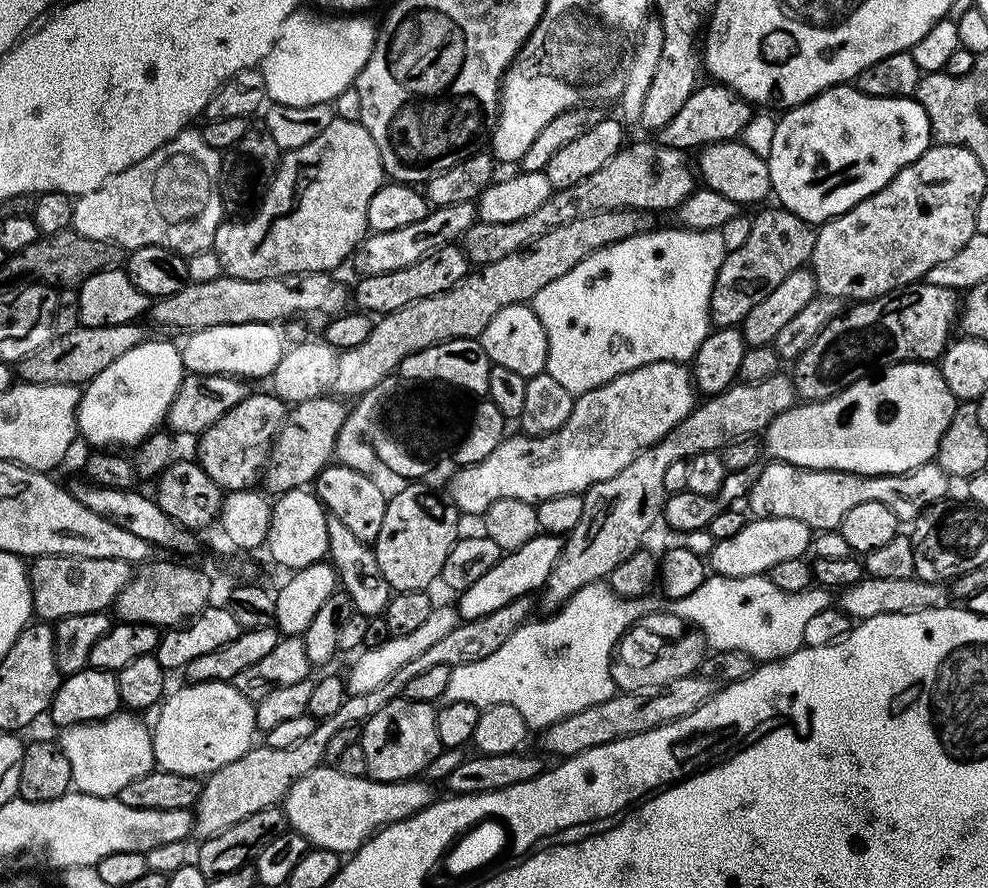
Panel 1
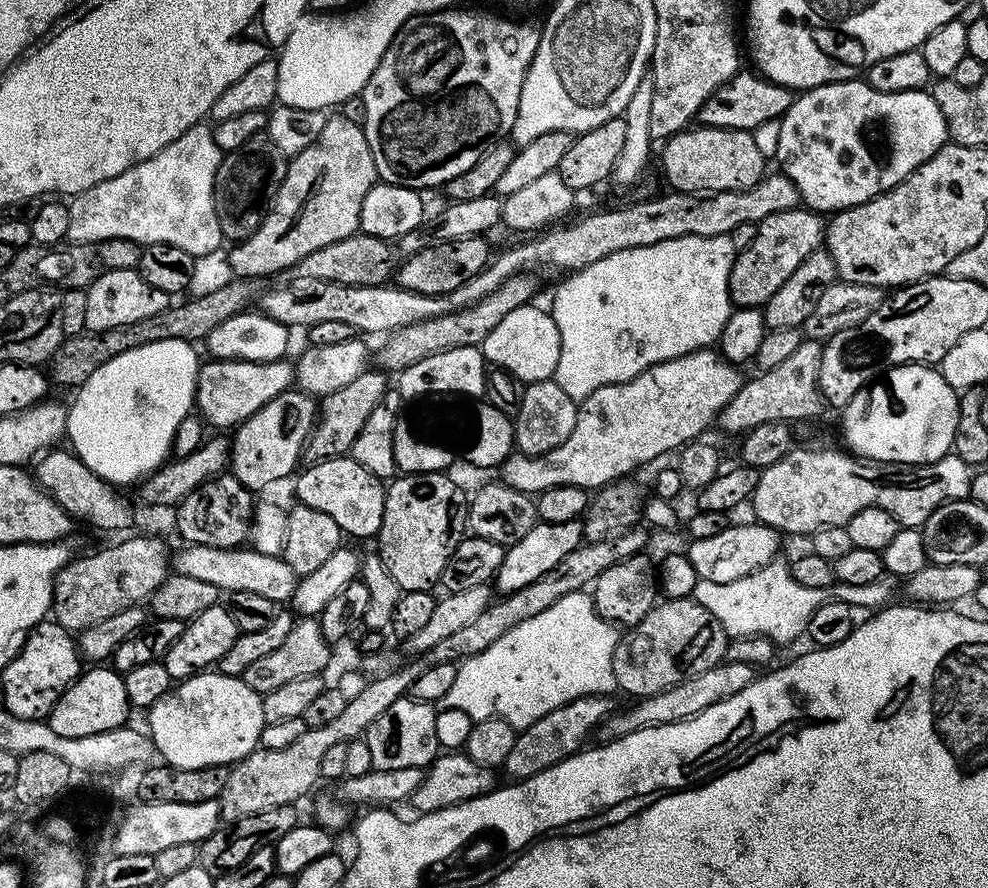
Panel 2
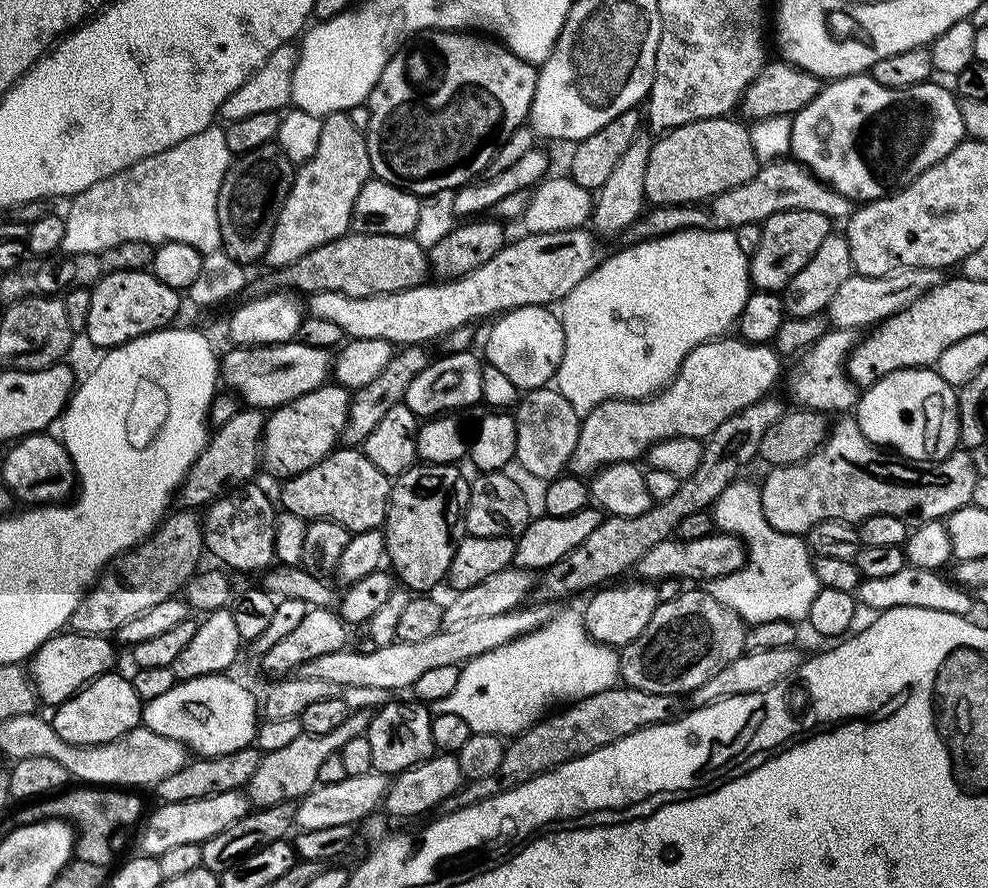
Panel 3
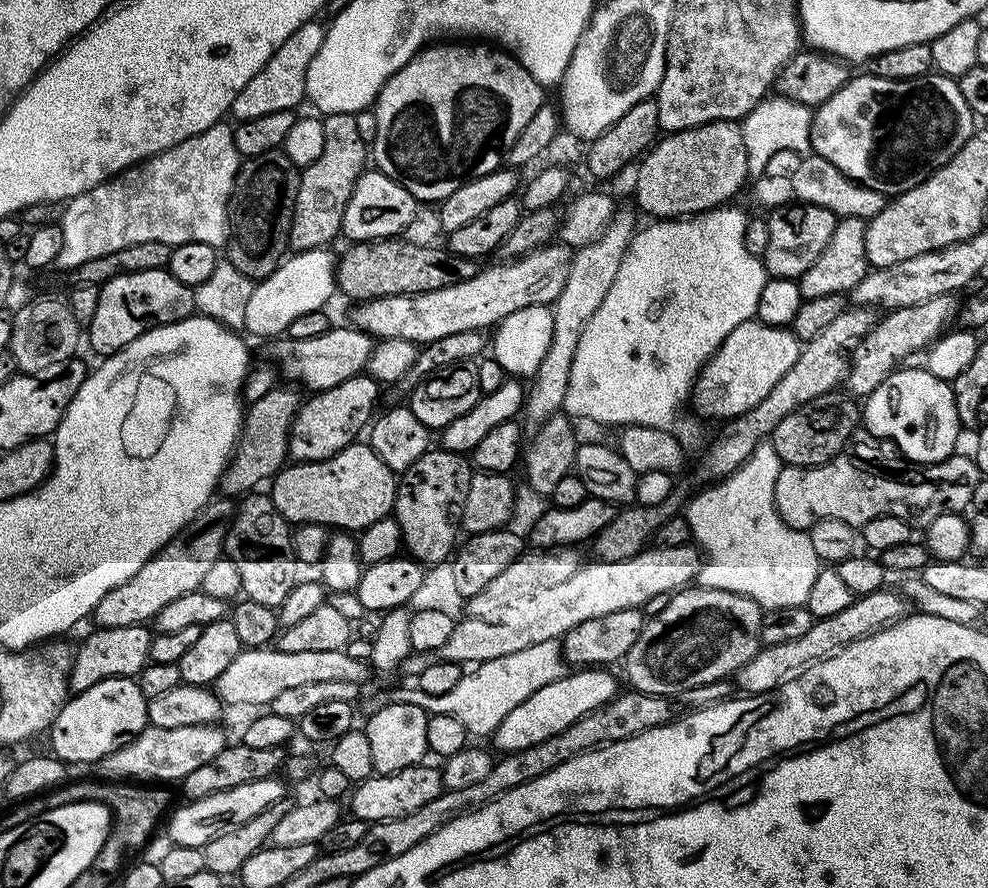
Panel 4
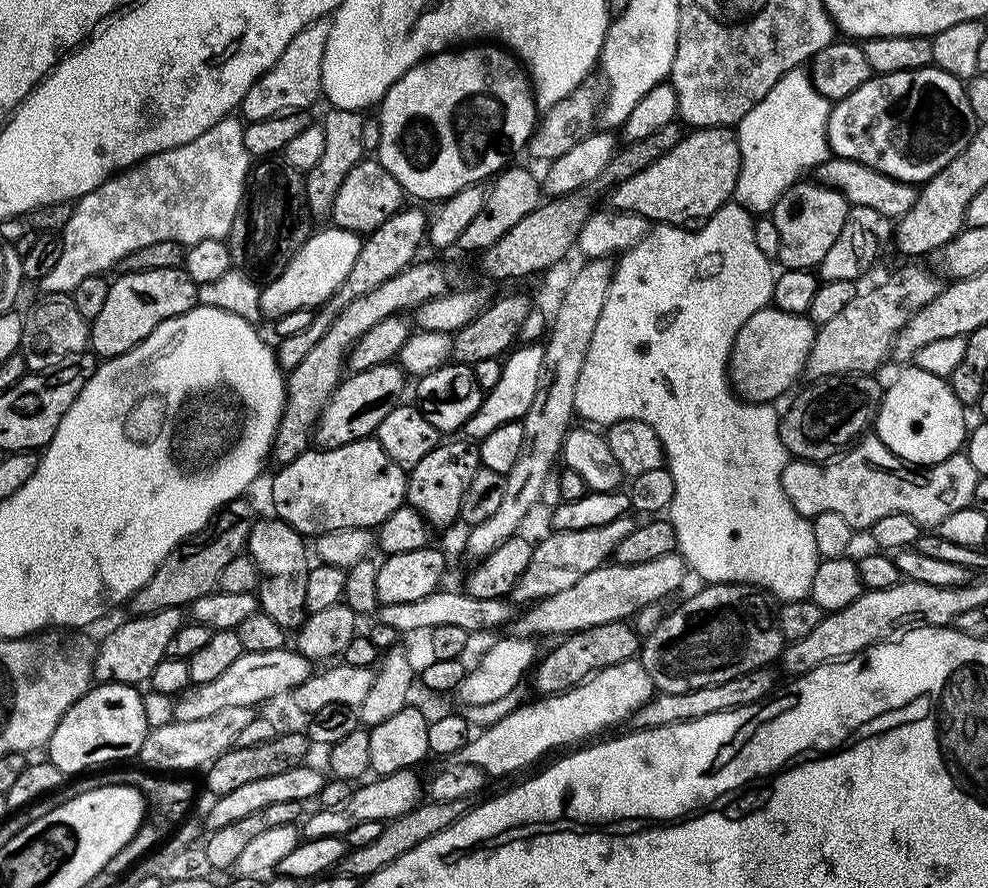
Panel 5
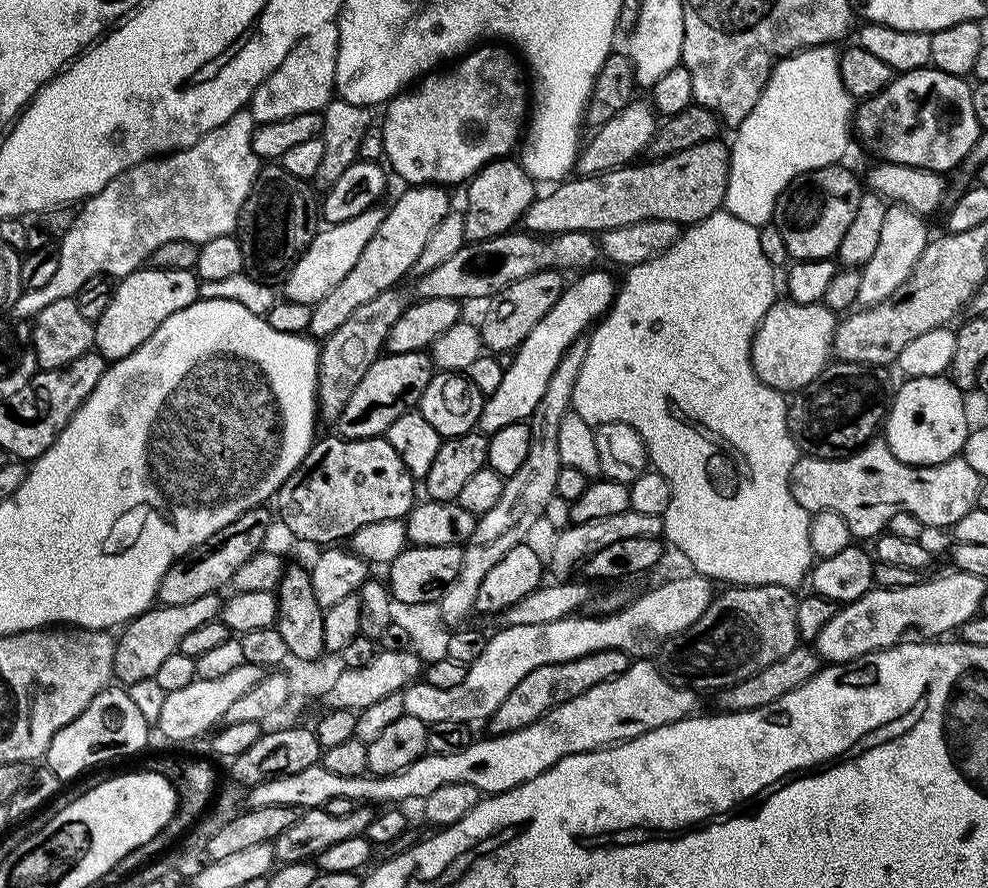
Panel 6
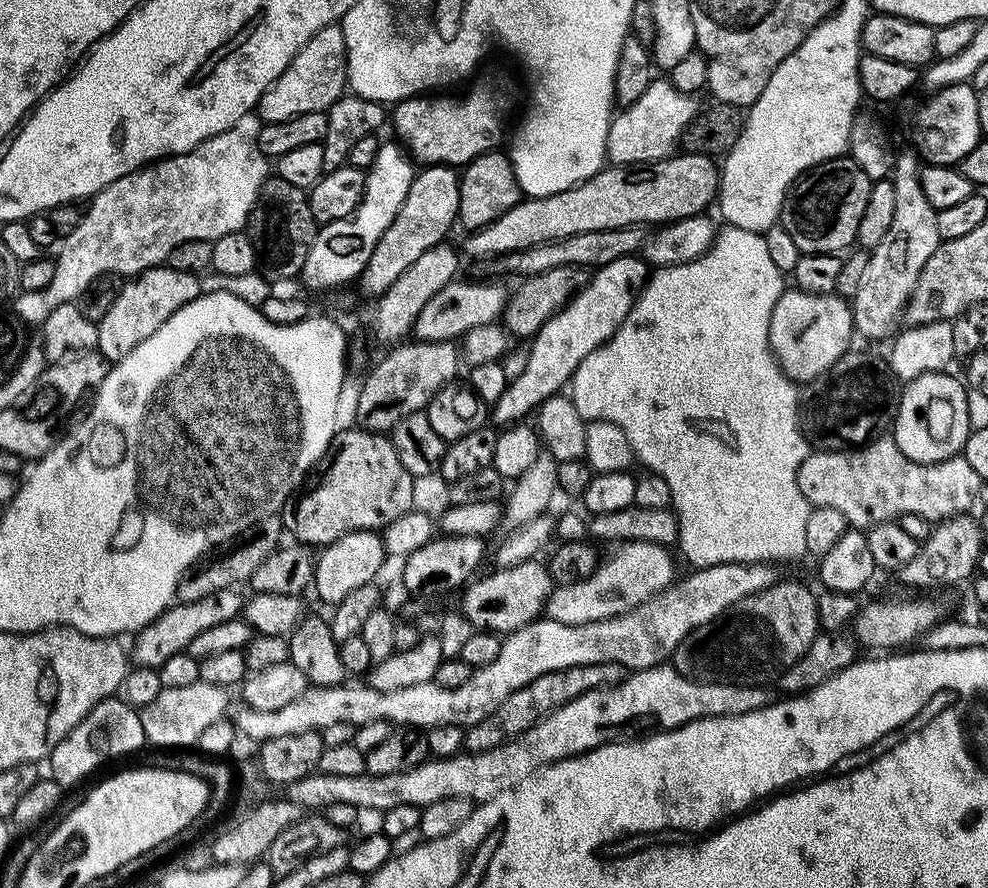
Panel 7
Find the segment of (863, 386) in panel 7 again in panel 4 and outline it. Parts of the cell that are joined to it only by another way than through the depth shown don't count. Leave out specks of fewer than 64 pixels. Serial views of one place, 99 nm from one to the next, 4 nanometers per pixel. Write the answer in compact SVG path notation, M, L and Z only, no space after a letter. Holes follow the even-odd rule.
M844 390L827 392L806 406L798 406L794 414L786 414L770 437L772 449L778 454L781 465L790 468L813 468L832 460L849 447L852 435L862 424L862 408L857 397Z

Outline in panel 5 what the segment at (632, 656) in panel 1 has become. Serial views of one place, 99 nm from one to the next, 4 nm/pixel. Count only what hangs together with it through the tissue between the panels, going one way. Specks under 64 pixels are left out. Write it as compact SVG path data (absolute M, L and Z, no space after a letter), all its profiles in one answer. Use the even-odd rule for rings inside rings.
M708 584L689 600L682 601L673 612L669 611L657 628L643 637L638 659L646 674L650 674L656 692L686 694L686 690L698 690L702 686L738 678L738 674L746 674L746 670L775 665L785 647L777 605L765 589L750 584Z

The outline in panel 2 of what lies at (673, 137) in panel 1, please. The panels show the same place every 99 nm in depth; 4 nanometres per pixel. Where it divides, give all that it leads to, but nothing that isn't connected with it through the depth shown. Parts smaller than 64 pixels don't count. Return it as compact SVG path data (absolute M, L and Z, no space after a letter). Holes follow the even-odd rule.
M741 70L730 77L700 108L698 120L706 128L725 128L753 133L764 122L779 120L790 110L794 99L793 89L775 84L755 70Z

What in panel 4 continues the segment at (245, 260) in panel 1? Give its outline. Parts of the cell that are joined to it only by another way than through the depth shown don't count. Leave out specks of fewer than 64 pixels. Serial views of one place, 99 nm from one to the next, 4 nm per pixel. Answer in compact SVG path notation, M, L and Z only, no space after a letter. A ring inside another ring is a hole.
M329 112L323 117L326 139L322 145L322 154L310 167L303 169L298 182L298 198L292 215L292 225L288 235L288 246L293 253L305 252L311 248L323 248L331 245L335 236L341 235L342 214L346 210L346 202L350 202L350 194L358 182L358 178L366 171L370 160L369 145L362 142L358 135L358 125L354 122L354 115L350 112Z

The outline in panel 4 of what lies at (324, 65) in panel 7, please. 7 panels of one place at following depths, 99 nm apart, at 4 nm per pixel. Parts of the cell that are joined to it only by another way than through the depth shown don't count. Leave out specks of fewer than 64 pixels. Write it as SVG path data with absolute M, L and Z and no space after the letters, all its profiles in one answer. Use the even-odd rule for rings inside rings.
M313 18L298 26L298 30L294 30L294 34L290 34L290 38L286 38L286 42L278 46L278 50L274 50L270 62L266 62L266 66L262 66L262 70L258 70L258 74L254 74L254 78L250 78L250 82L246 82L242 90L238 90L238 98L234 98L230 113L233 121L262 118L262 114L275 114L278 110L296 110L300 103L305 103L308 95L306 70L310 70L314 54L318 54L322 47L326 31L325 25L320 25L318 21L319 19Z

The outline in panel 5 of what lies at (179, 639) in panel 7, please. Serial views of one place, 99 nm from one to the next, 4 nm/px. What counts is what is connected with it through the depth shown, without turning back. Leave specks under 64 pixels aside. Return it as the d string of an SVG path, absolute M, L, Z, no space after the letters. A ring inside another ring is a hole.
M171 608L149 616L136 614L131 618L133 620L118 625L104 641L99 641L96 665L92 671L99 683L140 686L143 680L144 683L151 681L154 666L158 666L158 662L162 662L168 655L171 639L186 622L186 612L184 608Z

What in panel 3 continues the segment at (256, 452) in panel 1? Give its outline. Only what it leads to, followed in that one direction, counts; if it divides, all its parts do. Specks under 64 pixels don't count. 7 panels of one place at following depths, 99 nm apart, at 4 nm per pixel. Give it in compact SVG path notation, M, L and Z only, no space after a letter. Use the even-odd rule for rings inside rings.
M329 382L310 390L310 394L302 394L302 398L294 398L294 402L271 409L264 422L264 439L260 445L263 467L279 478L287 478L322 462L341 443L351 408L349 389Z

